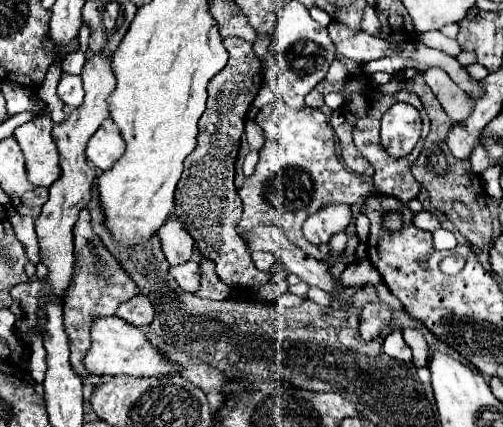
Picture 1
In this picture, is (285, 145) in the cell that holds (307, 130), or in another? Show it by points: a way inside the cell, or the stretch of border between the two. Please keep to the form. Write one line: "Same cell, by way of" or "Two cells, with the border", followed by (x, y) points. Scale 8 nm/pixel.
Same cell, by way of (293, 141)

